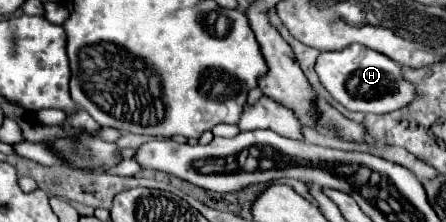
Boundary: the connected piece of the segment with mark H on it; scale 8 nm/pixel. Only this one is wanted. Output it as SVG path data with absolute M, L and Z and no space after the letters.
M351 44L343 50L321 52L315 62L315 72L323 88L351 112L387 114L415 98L415 86L401 76L401 68L393 60L359 44Z

